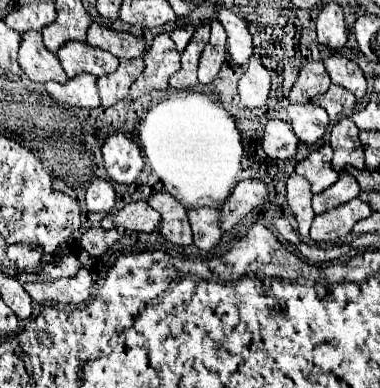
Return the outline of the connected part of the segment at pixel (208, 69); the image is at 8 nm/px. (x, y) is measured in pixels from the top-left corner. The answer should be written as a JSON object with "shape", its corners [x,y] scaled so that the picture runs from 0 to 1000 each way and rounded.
{"shape":[[[561,52],[555,57],[555,103],[545,108],[545,119],[529,139],[529,155],[524,155],[524,211],[529,216],[550,216],[571,196],[582,165],[592,160],[592,139],[597,139],[592,77],[576,52]]]}

